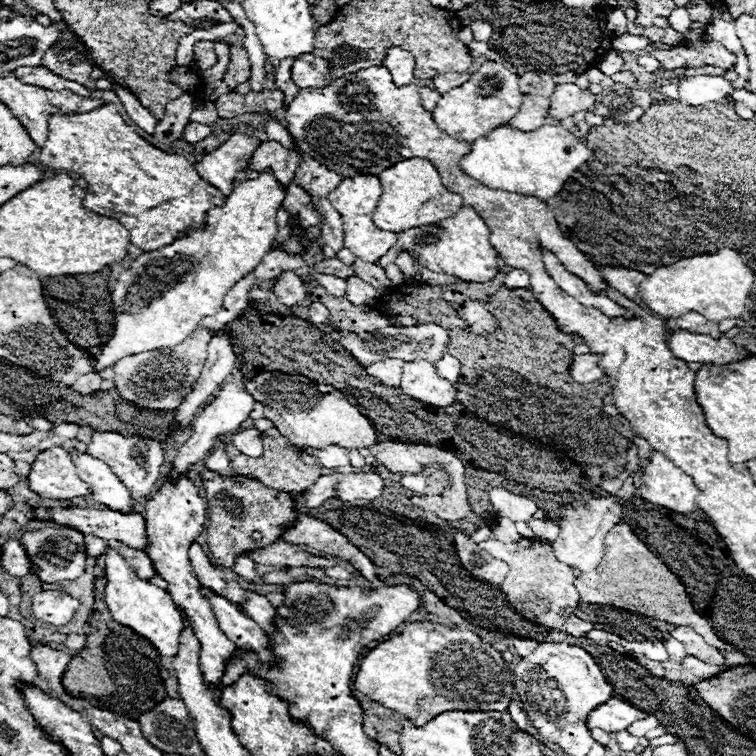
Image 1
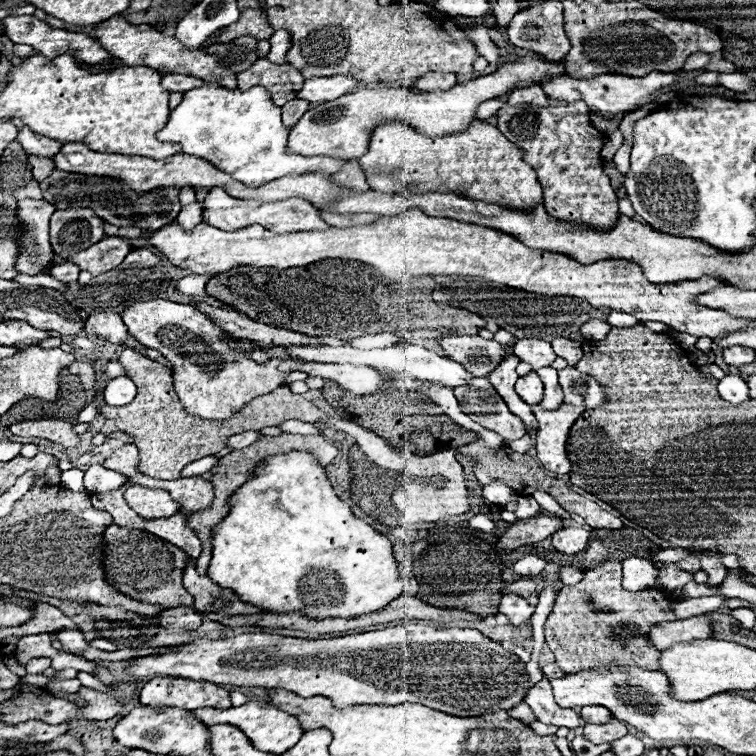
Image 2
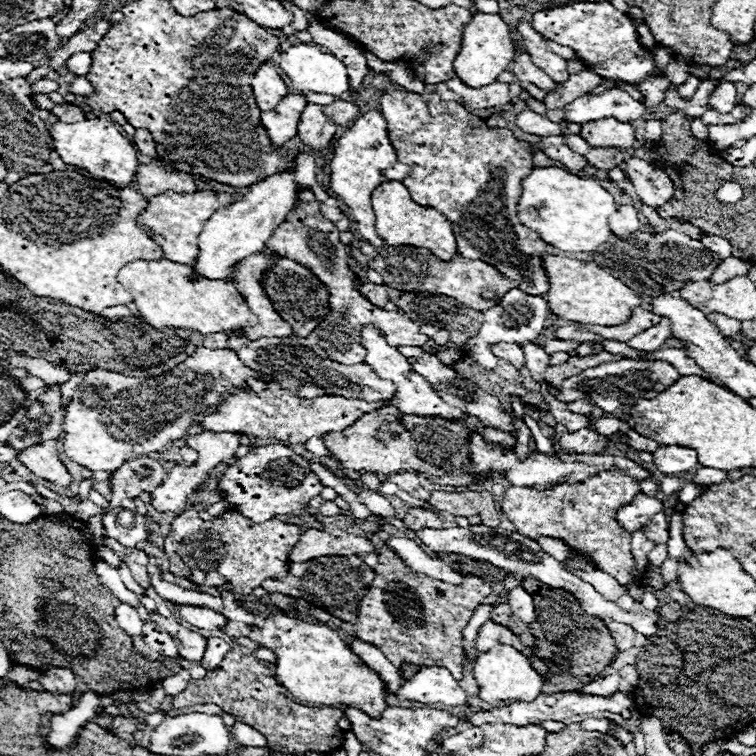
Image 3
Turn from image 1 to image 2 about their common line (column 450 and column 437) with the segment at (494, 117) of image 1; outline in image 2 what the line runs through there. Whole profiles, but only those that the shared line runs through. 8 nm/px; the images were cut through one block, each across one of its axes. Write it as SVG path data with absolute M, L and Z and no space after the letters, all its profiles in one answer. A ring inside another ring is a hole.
M520 56L500 64L492 74L472 78L466 84L456 84L448 90L414 90L410 86L376 90L360 88L308 110L306 116L302 116L302 120L298 120L298 124L290 130L288 152L302 156L334 156L354 160L368 152L372 130L392 120L414 128L422 136L448 136L454 132L464 132L468 124L476 120L476 110L482 102L504 96L514 88L528 88L532 84L542 84L542 80L558 78L564 74L564 60Z

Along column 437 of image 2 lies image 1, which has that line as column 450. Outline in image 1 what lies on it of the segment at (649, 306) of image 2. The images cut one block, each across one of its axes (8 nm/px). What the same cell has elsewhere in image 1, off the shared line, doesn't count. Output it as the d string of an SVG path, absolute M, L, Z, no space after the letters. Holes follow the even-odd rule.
M462 206L452 218L440 220L438 224L430 224L426 228L412 228L410 232L398 234L398 244L386 256L382 256L378 264L384 268L394 262L400 250L408 250L412 258L420 260L432 272L450 274L466 282L488 282L496 276L500 258L498 252L494 252L494 248L488 244L488 234L490 230L478 216L478 212L474 208Z

